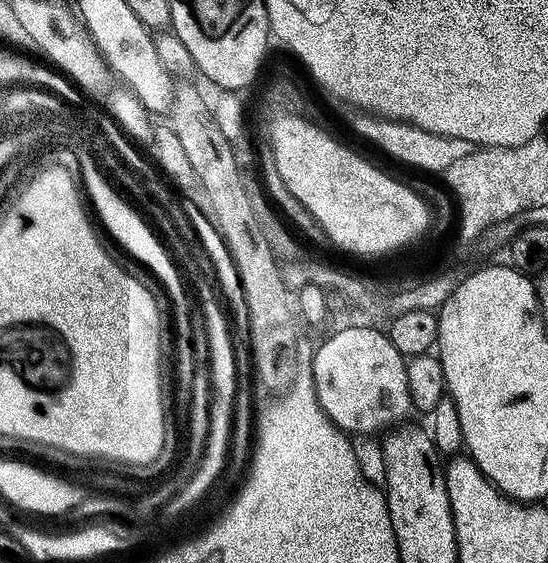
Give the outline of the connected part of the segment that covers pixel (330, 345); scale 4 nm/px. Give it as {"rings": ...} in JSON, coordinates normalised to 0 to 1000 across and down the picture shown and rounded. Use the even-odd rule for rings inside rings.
{"rings":[[[626,583],[611,590],[575,625],[575,641],[564,647],[568,670],[575,675],[575,698],[591,735],[615,758],[635,771],[657,767],[670,774],[675,767],[699,771],[715,757],[737,751],[743,737],[752,737],[750,702],[743,677],[739,636],[717,615],[704,588],[690,590],[684,583]]]}

